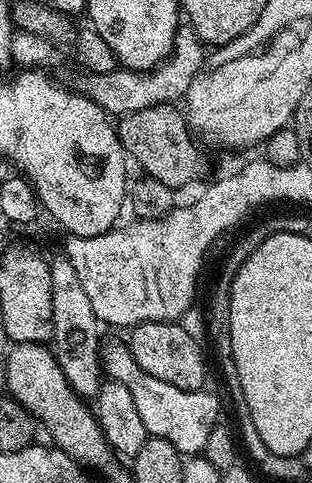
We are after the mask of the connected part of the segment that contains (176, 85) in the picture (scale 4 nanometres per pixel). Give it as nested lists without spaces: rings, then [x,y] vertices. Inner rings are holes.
[[[188,26],[178,27],[173,42],[173,50],[162,64],[157,64],[149,72],[132,72],[130,68],[118,67],[107,74],[80,74],[71,83],[72,91],[95,102],[106,114],[113,118],[128,116],[130,112],[142,112],[151,106],[171,104],[180,101],[191,86],[195,74],[206,63],[207,48],[202,44],[195,30]]]

